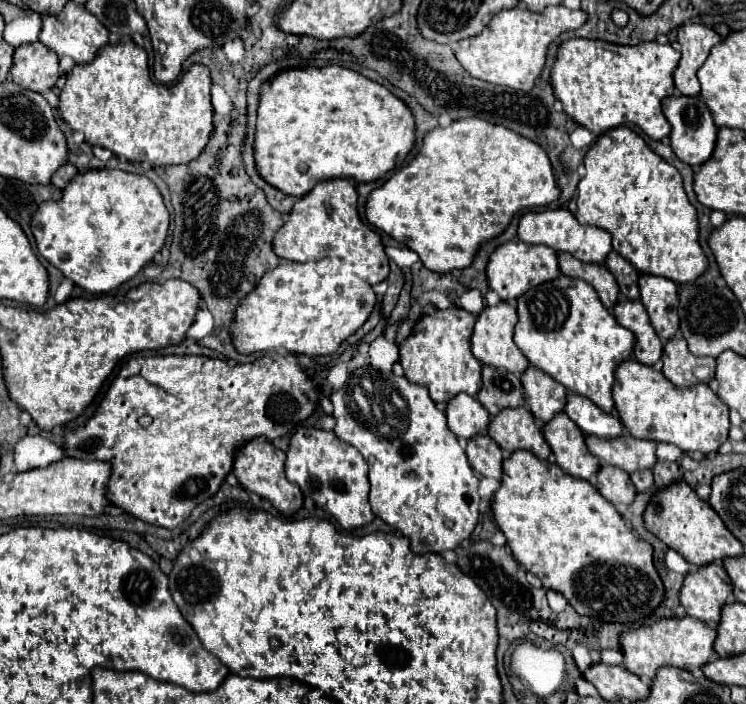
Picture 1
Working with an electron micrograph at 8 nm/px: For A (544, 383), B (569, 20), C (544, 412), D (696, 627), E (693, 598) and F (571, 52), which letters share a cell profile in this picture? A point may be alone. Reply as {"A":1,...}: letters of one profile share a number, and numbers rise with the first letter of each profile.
{"A":1,"B":2,"C":1,"D":3,"E":4,"F":5}

